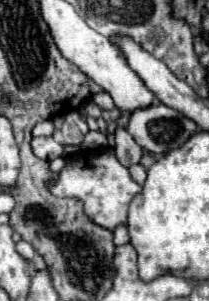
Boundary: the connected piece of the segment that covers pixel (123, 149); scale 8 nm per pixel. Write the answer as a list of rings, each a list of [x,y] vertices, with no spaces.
[[[122,127],[116,129],[116,145],[114,145],[114,149],[116,149],[118,161],[120,161],[122,165],[126,165],[126,167],[136,165],[136,163],[140,163],[140,159],[142,159],[142,147],[138,147],[138,143],[136,143],[136,141],[130,137],[130,133],[128,133],[126,129],[122,129]]]

